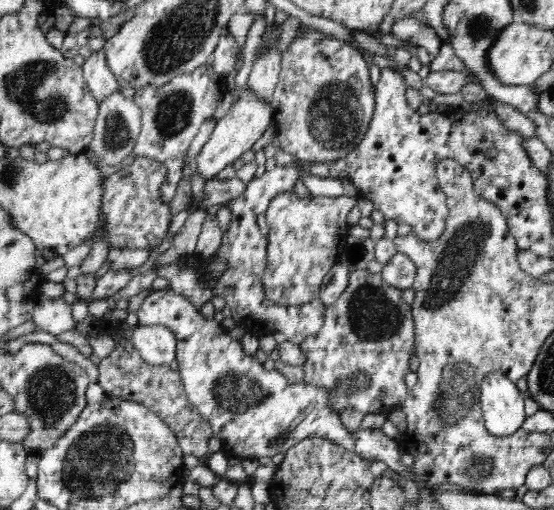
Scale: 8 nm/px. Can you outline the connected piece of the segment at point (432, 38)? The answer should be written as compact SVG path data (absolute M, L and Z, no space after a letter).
M411 17L407 20L394 22L391 34L398 40L414 43L422 65L430 65L438 55L442 45L441 38L432 27L428 28Z

